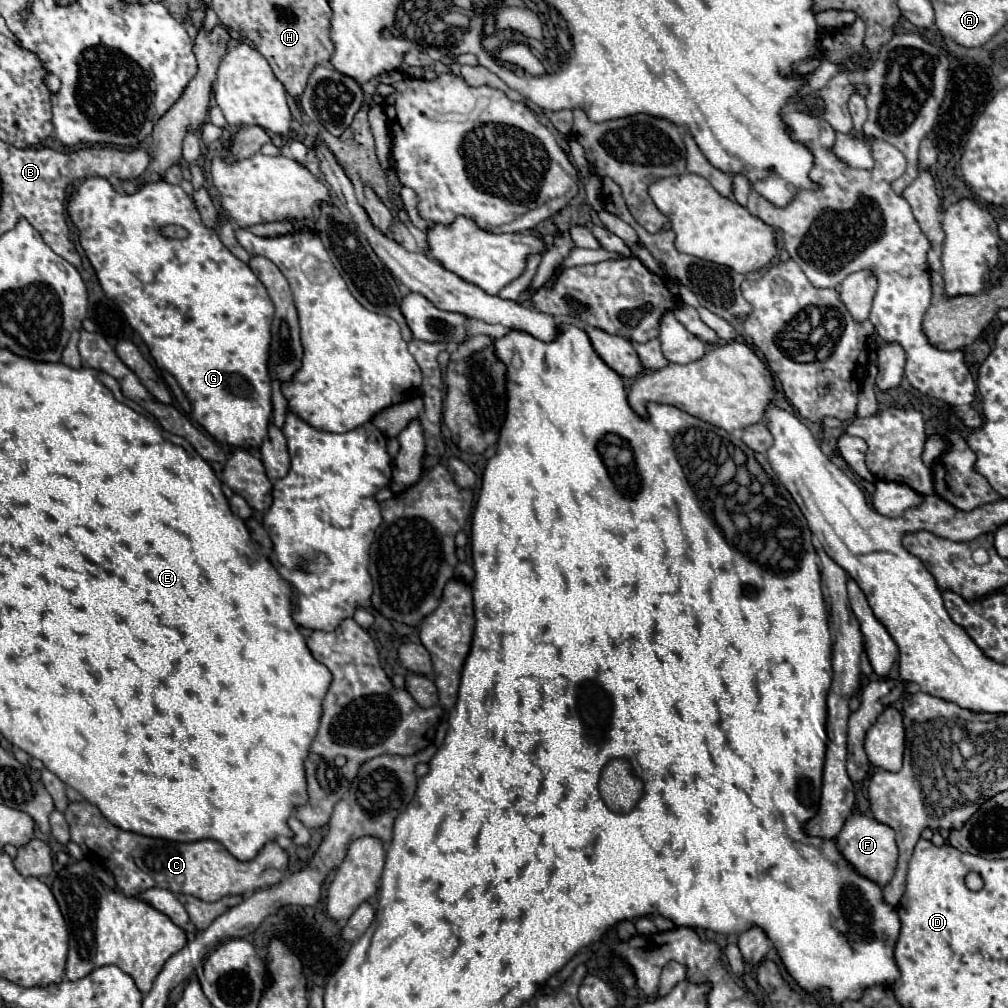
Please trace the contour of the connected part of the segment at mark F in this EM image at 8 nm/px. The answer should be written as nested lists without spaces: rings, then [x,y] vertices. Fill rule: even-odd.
[[[853,811],[849,819],[845,821],[841,833],[837,835],[839,851],[845,855],[845,859],[865,877],[879,883],[881,887],[887,885],[895,873],[897,867],[897,845],[895,845],[895,831],[889,825],[883,825],[875,821],[873,817],[867,817],[859,811]]]

